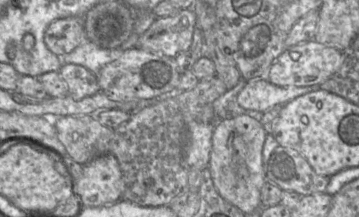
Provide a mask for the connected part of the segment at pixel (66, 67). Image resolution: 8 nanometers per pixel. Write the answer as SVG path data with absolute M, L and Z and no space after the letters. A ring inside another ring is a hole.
M63 64L59 73L67 84L68 94L76 100L100 91L96 74L81 65Z

